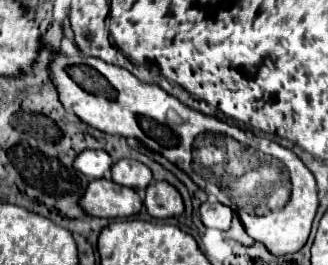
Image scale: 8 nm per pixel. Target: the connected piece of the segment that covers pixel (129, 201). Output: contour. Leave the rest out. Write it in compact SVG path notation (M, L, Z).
M92 179L80 195L80 207L92 217L122 219L142 209L142 199L130 187L122 187L110 179Z

